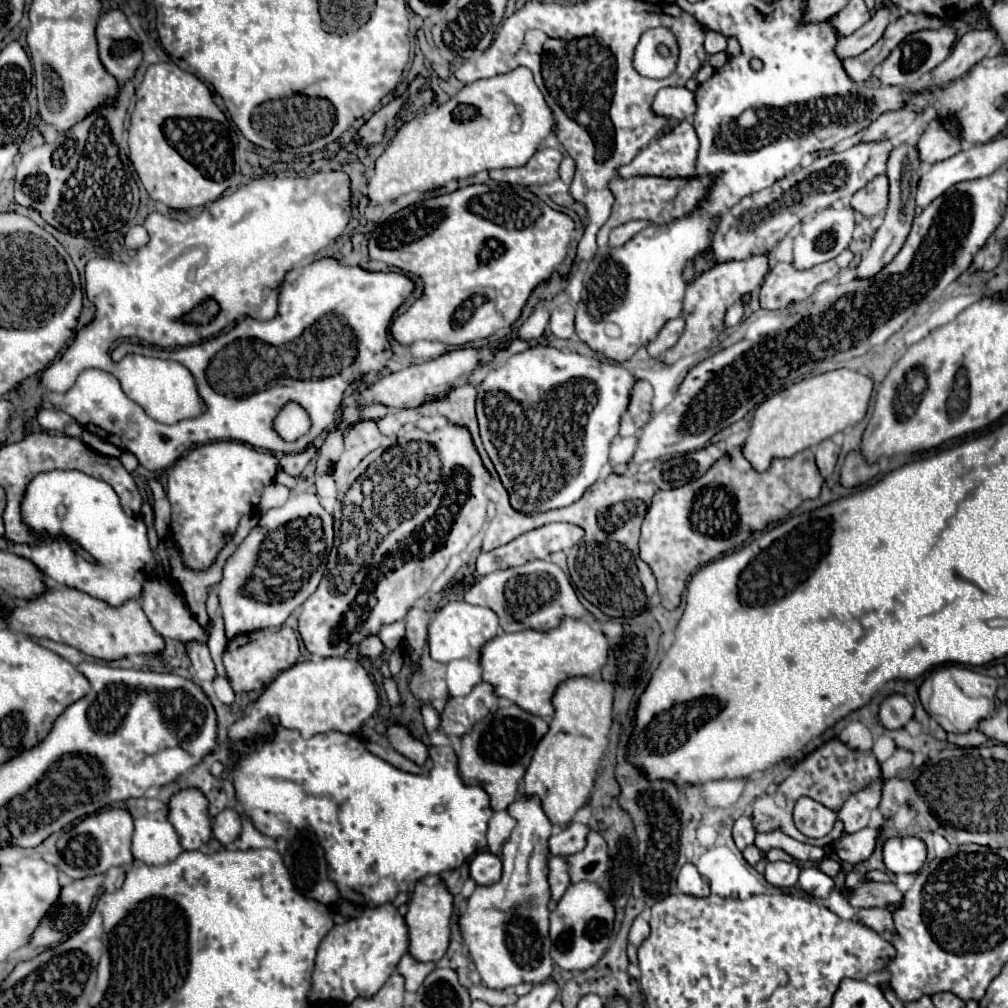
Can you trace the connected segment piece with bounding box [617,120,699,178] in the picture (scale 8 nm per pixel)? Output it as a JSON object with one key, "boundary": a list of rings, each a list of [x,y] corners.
{"boundary":[[[683,120],[667,134],[653,140],[649,146],[645,146],[629,164],[617,168],[619,178],[633,178],[633,176],[661,176],[661,178],[691,178],[693,166],[697,158],[699,140],[695,134],[695,128],[691,122]]]}

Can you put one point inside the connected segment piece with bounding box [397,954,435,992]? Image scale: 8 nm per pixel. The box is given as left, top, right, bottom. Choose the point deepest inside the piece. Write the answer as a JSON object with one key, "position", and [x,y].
{"position":[414,972]}

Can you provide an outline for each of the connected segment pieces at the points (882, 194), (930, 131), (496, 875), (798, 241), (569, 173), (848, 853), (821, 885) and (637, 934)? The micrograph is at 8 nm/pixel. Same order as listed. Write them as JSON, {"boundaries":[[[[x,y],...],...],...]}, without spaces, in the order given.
{"boundaries":[[[[877,176],[873,182],[863,186],[857,194],[851,198],[851,208],[863,214],[865,218],[871,218],[885,210],[889,202],[889,180],[887,176]]],[[[929,122],[927,130],[921,134],[917,142],[919,160],[923,166],[947,160],[953,154],[957,154],[959,150],[961,150],[961,142],[957,142],[957,138],[949,134],[949,130],[941,130],[937,122]]],[[[479,852],[471,860],[471,878],[479,886],[487,886],[487,884],[497,882],[501,878],[501,872],[503,872],[501,858],[491,854],[491,852]]],[[[827,208],[815,214],[809,222],[801,226],[801,234],[793,240],[793,266],[797,270],[809,270],[821,262],[833,260],[849,246],[853,228],[855,228],[855,212],[849,208],[841,208],[841,210]]],[[[565,156],[563,162],[561,162],[561,168],[559,168],[559,176],[565,184],[571,184],[573,176],[575,176],[575,160],[571,156]]],[[[863,828],[853,834],[841,834],[835,842],[829,846],[833,852],[847,864],[857,864],[863,862],[871,856],[877,840],[877,830],[875,828]]],[[[811,866],[811,868],[801,870],[799,886],[801,886],[809,896],[821,900],[821,898],[827,898],[827,896],[831,894],[831,890],[835,888],[835,882],[833,882],[833,878],[829,878],[827,874],[823,874],[819,868]]],[[[637,916],[633,926],[631,926],[631,932],[629,932],[629,946],[627,946],[627,954],[629,954],[629,962],[631,964],[637,964],[637,948],[641,946],[641,942],[649,936],[649,924]]]]}

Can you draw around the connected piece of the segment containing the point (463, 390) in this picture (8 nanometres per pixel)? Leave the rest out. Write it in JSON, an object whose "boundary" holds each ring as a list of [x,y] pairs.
{"boundary":[[[471,384],[457,386],[457,390],[453,390],[453,394],[449,394],[449,398],[445,398],[445,402],[433,402],[431,404],[431,416],[445,416],[451,424],[467,428],[471,432],[473,444],[475,444],[481,460],[485,462],[487,452],[485,452],[485,448],[481,444],[479,430],[477,430],[475,388]]]}

